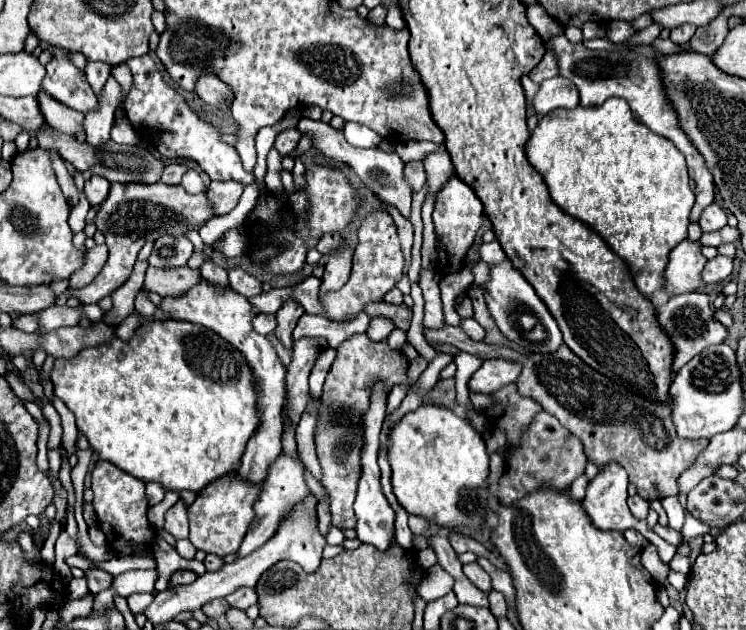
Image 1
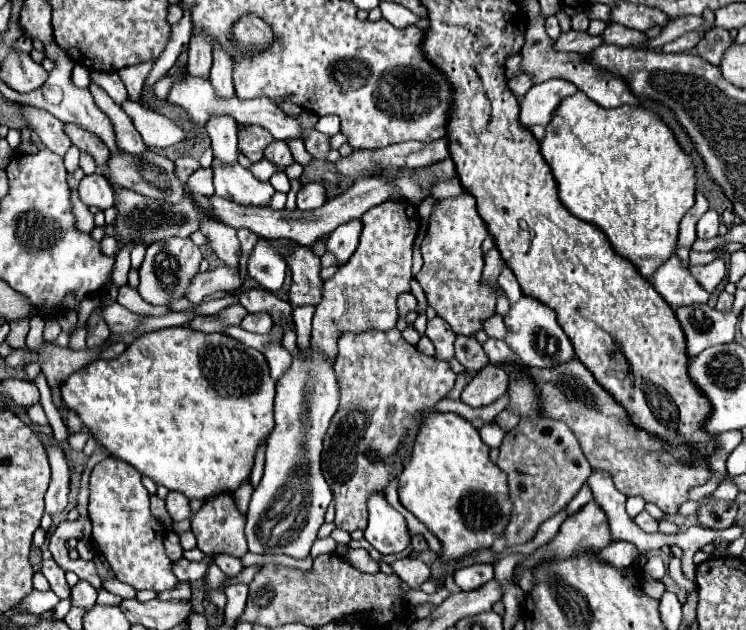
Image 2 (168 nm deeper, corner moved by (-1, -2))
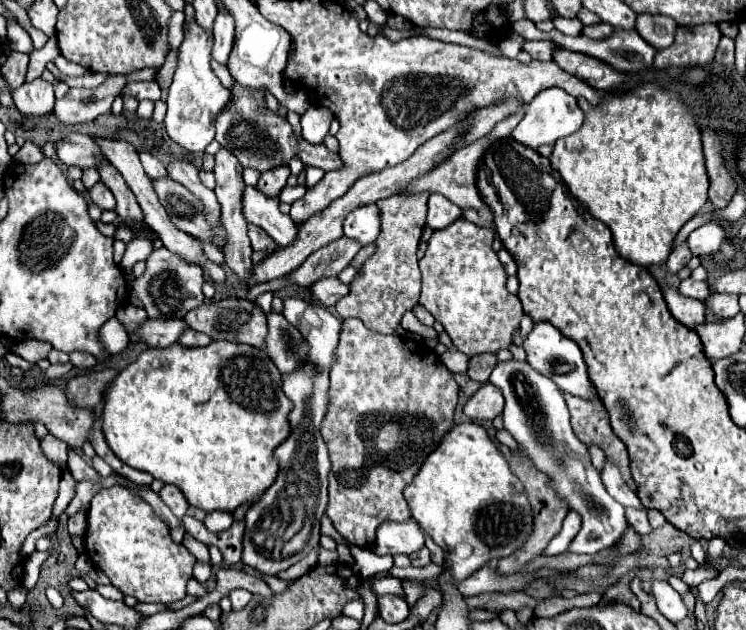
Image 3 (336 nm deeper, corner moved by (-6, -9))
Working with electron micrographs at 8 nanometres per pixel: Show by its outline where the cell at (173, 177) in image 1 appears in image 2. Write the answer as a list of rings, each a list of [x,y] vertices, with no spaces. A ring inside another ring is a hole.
[[[190,156],[178,158],[174,164],[176,164],[176,176],[178,176],[182,182],[186,182],[188,176],[200,168],[200,162],[194,160],[194,158],[190,158]]]

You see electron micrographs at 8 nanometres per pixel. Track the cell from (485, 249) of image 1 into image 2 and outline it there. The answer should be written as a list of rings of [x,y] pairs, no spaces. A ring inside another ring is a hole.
[[[508,266],[500,272],[498,286],[504,290],[504,294],[506,294],[506,298],[508,298],[510,304],[514,304],[514,302],[520,300],[522,290],[520,290],[520,286],[518,286],[518,282],[516,282],[516,278],[514,278],[514,274],[512,274],[512,270]]]

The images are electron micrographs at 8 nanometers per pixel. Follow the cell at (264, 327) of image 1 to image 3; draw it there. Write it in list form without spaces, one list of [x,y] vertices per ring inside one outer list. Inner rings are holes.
[[[223,299],[213,301],[211,305],[201,305],[193,311],[189,311],[183,319],[191,329],[207,333],[211,339],[225,339],[233,343],[245,343],[251,347],[263,347],[267,337],[267,317],[265,313],[247,299]]]

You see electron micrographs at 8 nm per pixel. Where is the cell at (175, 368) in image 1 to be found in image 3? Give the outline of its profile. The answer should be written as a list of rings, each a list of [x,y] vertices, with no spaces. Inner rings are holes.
[[[211,341],[205,347],[183,347],[183,345],[169,345],[165,349],[145,349],[129,367],[125,367],[103,391],[103,433],[107,439],[107,445],[111,447],[111,451],[129,467],[151,473],[155,479],[169,483],[169,485],[177,485],[185,499],[189,501],[189,505],[201,507],[207,513],[221,509],[221,511],[235,511],[239,505],[247,503],[247,501],[257,501],[261,497],[261,493],[275,481],[277,477],[277,461],[273,459],[273,451],[275,447],[287,439],[289,435],[289,421],[287,415],[291,411],[291,401],[287,399],[287,395],[281,389],[281,373],[279,369],[273,365],[273,361],[269,359],[269,355],[263,349],[251,347],[251,345],[233,345],[231,341]]]

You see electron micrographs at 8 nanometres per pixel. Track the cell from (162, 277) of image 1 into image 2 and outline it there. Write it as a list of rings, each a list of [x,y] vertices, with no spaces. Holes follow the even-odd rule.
[[[222,266],[222,268],[216,268],[216,270],[208,270],[208,272],[200,272],[192,280],[192,286],[188,288],[188,300],[192,304],[200,304],[204,296],[214,294],[218,290],[226,290],[226,292],[240,290],[242,282],[244,280],[240,276],[240,270],[228,268],[228,266]]]

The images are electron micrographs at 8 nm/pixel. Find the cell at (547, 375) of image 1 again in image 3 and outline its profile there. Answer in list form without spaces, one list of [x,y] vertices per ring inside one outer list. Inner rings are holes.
[[[563,393],[563,397],[571,411],[571,427],[575,435],[581,437],[581,443],[587,447],[597,445],[605,453],[605,457],[619,467],[625,483],[637,493],[637,483],[633,481],[629,469],[629,453],[625,449],[625,443],[613,433],[607,409],[601,399],[597,395],[593,399],[583,399],[571,393]]]

